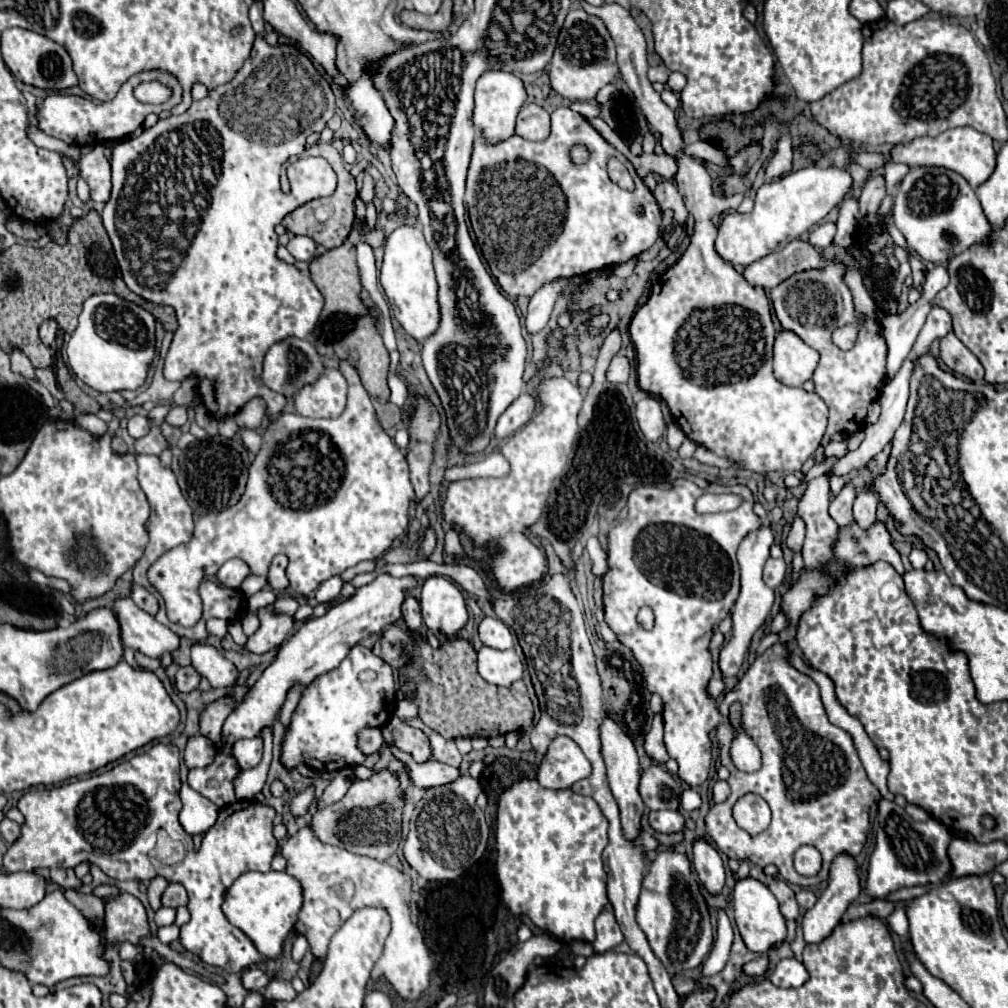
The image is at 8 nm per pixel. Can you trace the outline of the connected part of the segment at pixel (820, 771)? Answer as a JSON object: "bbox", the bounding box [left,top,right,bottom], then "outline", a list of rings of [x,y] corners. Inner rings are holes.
{"bbox":[704,644,880,888],"outline":[[[782,644],[768,648],[744,672],[736,690],[730,690],[718,706],[720,714],[728,716],[730,706],[740,702],[740,724],[760,748],[762,768],[758,772],[746,774],[734,766],[729,754],[734,726],[720,724],[718,742],[722,748],[719,759],[730,770],[728,784],[732,794],[724,804],[712,806],[704,822],[706,838],[712,840],[728,858],[750,858],[752,864],[758,864],[760,868],[776,864],[786,882],[808,888],[828,880],[830,862],[836,858],[836,854],[850,852],[856,856],[862,850],[870,830],[868,812],[870,806],[880,800],[880,792],[868,780],[852,736],[828,720],[820,700],[818,684],[810,676],[792,668],[786,662],[786,656],[788,650]],[[784,734],[792,734],[792,754],[782,754]],[[748,792],[762,796],[772,810],[770,826],[758,836],[750,836],[746,830],[742,830],[732,816],[736,800]],[[802,844],[810,844],[822,854],[822,870],[814,878],[798,876],[794,870],[792,858]]]}

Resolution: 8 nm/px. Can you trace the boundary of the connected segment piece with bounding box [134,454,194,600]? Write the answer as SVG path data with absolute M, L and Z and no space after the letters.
M154 454L136 456L136 460L138 460L138 468L140 468L140 470L138 470L138 482L140 482L140 486L142 486L144 494L146 494L146 498L148 498L148 502L150 502L150 506L152 506L152 516L150 516L150 520L148 520L150 542L148 542L148 546L146 546L146 550L144 550L144 556L142 556L142 558L136 562L136 566L134 566L134 582L136 582L138 586L146 588L150 594L154 594L154 596L160 600L158 592L154 590L154 586L152 586L152 584L148 582L148 578L146 578L146 570L148 570L148 566L150 566L156 558L160 558L166 550L170 550L170 548L174 548L174 546L178 546L178 544L190 542L192 530L194 530L192 508L188 506L186 498L182 496L180 486L178 486L178 480L176 480L172 468L162 466L160 458L154 456Z

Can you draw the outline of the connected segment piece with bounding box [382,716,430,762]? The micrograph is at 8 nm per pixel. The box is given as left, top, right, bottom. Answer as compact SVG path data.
M390 716L388 722L382 726L382 734L388 746L394 746L398 750L404 750L412 754L416 762L430 760L430 744L422 730L408 726L398 716Z

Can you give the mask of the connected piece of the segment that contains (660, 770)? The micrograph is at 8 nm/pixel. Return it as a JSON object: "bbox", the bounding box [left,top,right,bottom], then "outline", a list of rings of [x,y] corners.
{"bbox":[640,764,680,810],"outline":[[[660,764],[642,772],[640,796],[650,810],[680,810],[680,786]]]}

